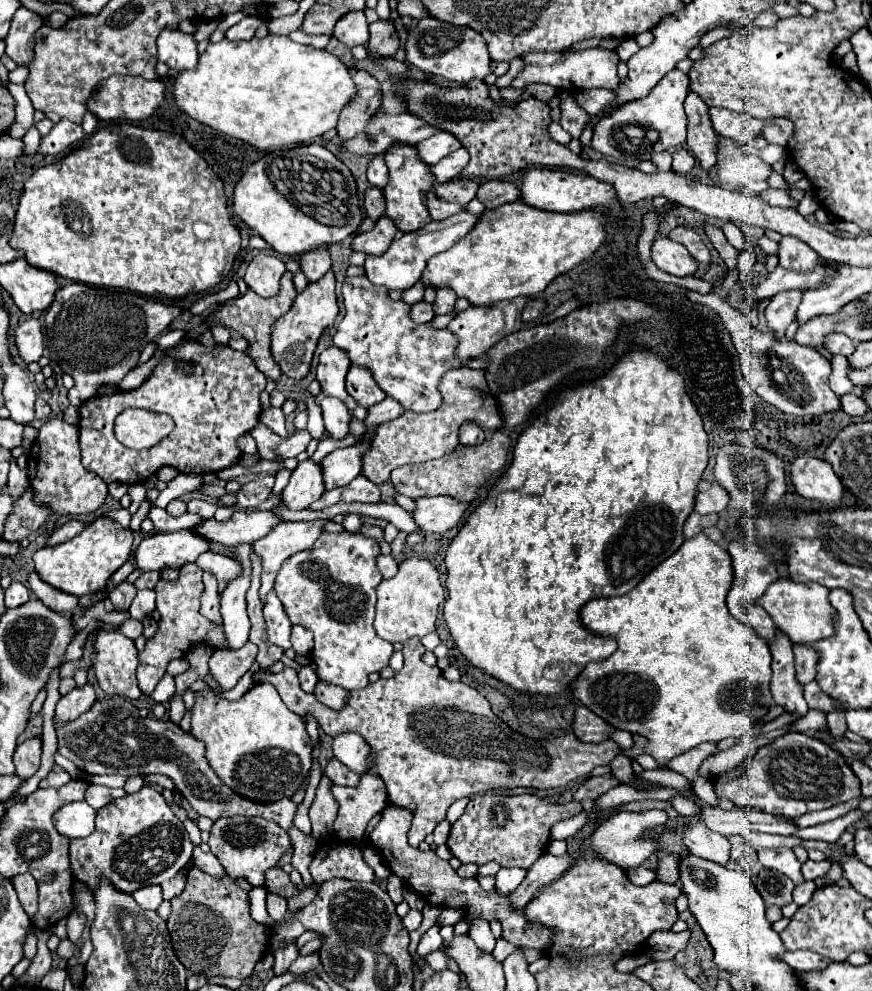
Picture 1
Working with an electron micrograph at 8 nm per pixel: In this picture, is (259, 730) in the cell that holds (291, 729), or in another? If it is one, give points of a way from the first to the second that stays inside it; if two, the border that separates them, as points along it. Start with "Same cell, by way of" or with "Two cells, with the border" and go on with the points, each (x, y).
Same cell, by way of (276, 735)

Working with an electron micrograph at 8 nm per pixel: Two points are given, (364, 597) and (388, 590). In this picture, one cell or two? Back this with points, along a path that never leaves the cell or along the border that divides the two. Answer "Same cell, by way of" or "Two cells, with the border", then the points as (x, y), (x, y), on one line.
Two cells, with the border (384, 580), (377, 587), (377, 602), (373, 625), (374, 630), (381, 639), (393, 644)

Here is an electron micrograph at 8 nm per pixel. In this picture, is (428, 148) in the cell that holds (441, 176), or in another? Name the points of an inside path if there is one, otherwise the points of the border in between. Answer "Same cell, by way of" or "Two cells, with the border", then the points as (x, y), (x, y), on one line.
Two cells, with the border (430, 166), (439, 163), (441, 159), (454, 153), (462, 146)

